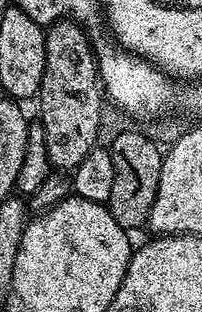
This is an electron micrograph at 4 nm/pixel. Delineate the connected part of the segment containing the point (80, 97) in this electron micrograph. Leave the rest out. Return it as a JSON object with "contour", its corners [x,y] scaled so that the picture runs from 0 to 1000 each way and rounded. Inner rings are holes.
{"contour":[[[332,61],[277,67],[262,80],[233,83],[218,96],[218,122],[228,125],[228,228],[208,228],[208,279],[188,301],[188,327],[198,324],[198,375],[188,397],[218,413],[218,442],[228,446],[228,484],[248,497],[248,522],[262,545],[351,548],[386,535],[386,522],[406,522],[406,510],[426,510],[426,497],[446,497],[446,484],[480,474],[495,439],[495,372],[515,362],[520,314],[505,308],[505,276],[495,266],[495,221],[475,208],[475,160],[455,151],[455,131],[441,125],[416,83],[381,67],[342,67]]]}

